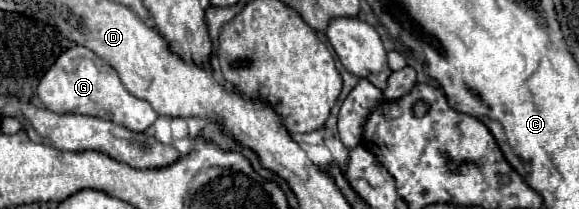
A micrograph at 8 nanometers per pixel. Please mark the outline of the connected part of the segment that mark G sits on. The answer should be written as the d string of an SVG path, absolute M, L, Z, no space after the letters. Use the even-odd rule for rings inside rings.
M71 46L59 56L51 70L41 78L37 86L37 96L45 104L45 108L55 114L97 116L125 126L133 132L143 132L157 120L157 112L151 108L151 104L131 96L121 84L115 68L111 68L105 60L83 46Z

